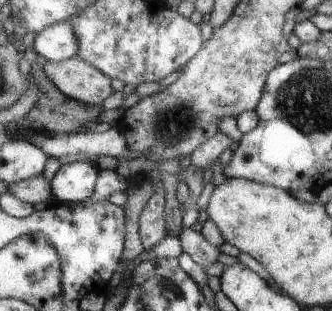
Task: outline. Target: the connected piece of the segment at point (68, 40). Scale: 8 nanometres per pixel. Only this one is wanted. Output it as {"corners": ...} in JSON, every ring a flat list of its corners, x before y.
{"corners":[[63,21,36,34,33,47,36,53,46,60,61,62,75,58,80,43,70,21]]}

